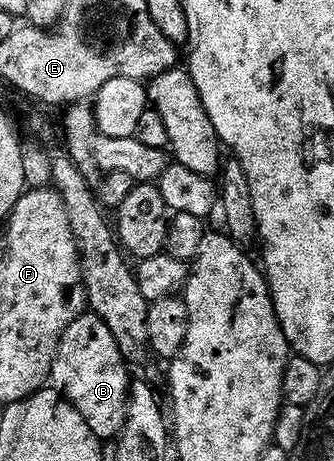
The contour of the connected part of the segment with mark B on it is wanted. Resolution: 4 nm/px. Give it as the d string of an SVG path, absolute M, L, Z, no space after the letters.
M85 312L80 314L60 334L60 343L52 361L50 375L51 389L56 390L68 403L86 420L90 432L101 440L115 439L124 423L124 409L128 403L128 383L130 381L129 367L126 359L118 352L118 344L114 344L114 336L110 336L110 328L97 314Z

